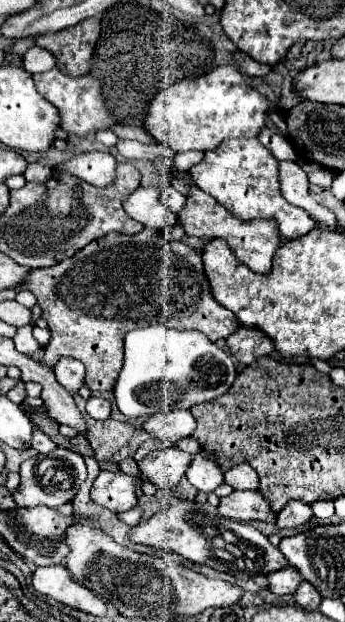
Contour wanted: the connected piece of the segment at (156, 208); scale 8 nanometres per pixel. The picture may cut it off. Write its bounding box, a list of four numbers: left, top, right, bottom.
[124,187,176,233]

